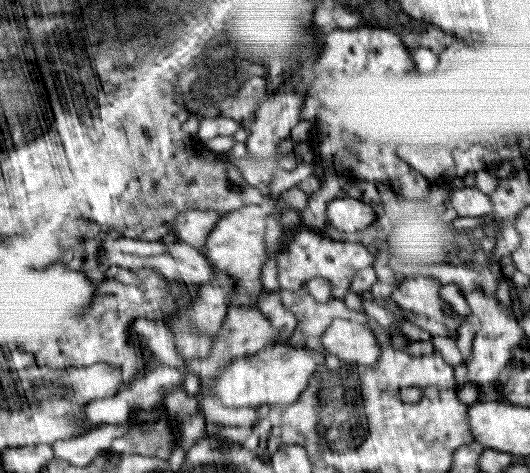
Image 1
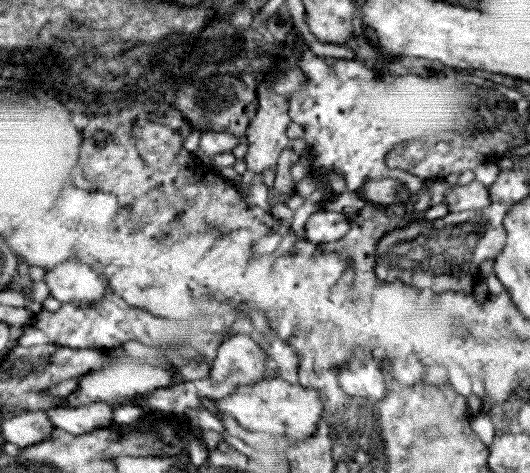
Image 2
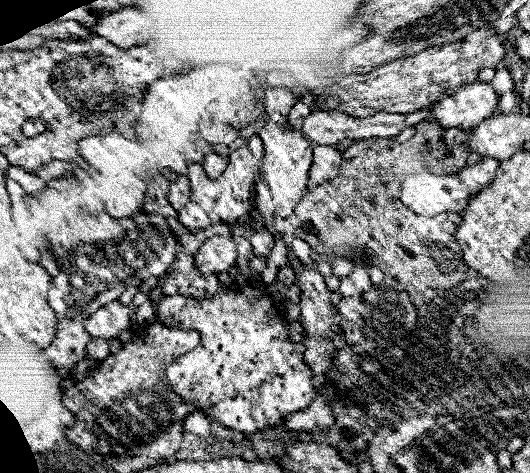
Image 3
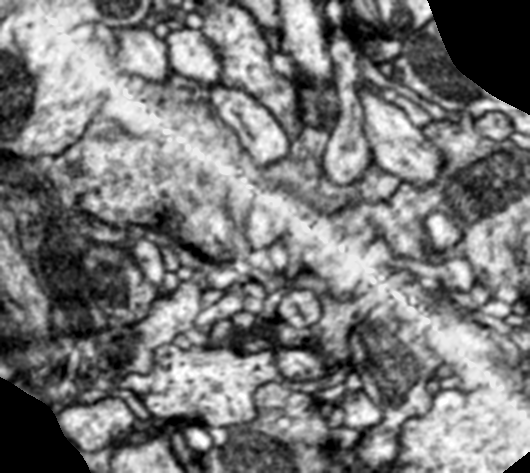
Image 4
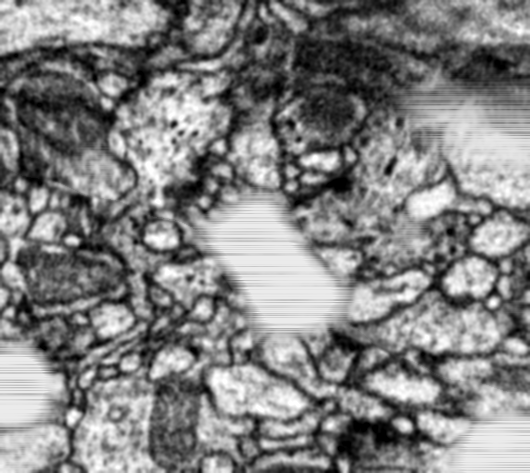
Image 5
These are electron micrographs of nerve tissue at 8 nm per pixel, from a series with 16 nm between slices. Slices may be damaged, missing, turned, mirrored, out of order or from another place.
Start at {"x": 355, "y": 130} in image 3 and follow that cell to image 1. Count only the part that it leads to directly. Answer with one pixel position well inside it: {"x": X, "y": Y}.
{"x": 180, "y": 261}

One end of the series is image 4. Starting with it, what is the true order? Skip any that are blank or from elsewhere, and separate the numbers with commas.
4, 2, 5, 1, 3

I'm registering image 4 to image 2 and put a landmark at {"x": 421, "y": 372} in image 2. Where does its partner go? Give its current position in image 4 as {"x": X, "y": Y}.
{"x": 467, "y": 283}

